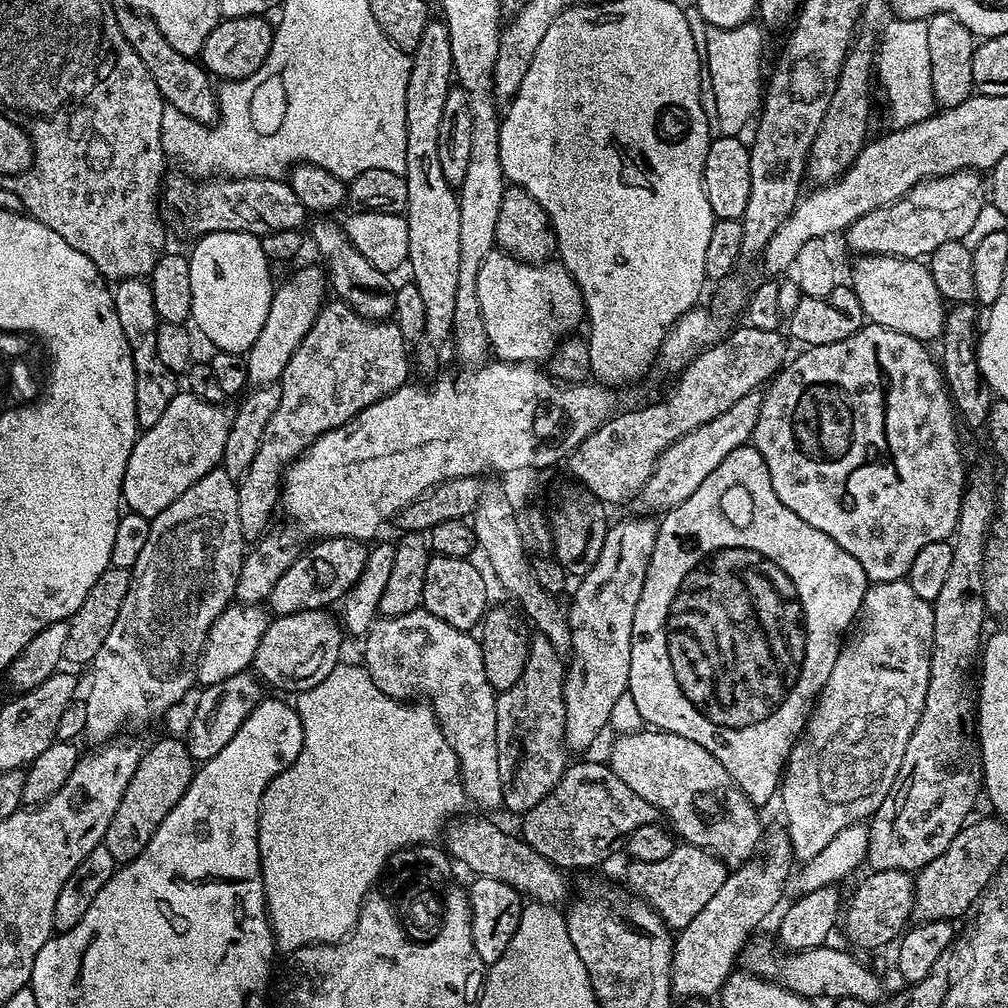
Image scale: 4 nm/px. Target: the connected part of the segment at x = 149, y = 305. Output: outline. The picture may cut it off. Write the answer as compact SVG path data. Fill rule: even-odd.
M135 276L119 281L112 293L114 310L118 310L118 323L122 326L122 334L126 334L126 342L130 346L130 354L134 358L134 390L136 391L137 425L149 428L162 418L166 406L170 406L170 398L178 391L177 373L171 372L158 358L158 330L162 323L160 315L154 310L154 290L145 277Z

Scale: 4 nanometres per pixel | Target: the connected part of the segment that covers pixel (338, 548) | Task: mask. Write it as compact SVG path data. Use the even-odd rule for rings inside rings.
M330 536L317 539L313 544L316 544L313 548L305 547L290 566L290 570L286 570L286 574L282 574L278 582L274 582L274 590L268 595L266 604L276 616L315 608L327 609L343 600L354 582L358 582L362 566L366 566L368 557L365 541L349 536Z

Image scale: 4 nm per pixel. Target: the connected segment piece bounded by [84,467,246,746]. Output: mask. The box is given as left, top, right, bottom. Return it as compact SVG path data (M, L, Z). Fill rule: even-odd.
M218 467L210 474L206 474L206 478L198 478L198 482L194 482L194 486L190 486L190 490L186 490L186 494L182 494L182 498L174 498L174 502L170 502L170 506L166 506L166 510L162 510L162 514L158 514L152 520L150 538L146 538L146 547L142 549L142 554L138 554L138 562L134 562L134 566L130 570L132 581L130 590L126 594L126 602L122 602L122 610L118 610L118 618L114 618L114 626L110 626L110 634L106 638L106 642L102 642L102 650L98 650L98 654L90 665L92 685L89 686L88 696L86 695L84 700L86 706L84 736L87 739L92 739L93 745L99 746L104 741L112 739L113 736L123 733L127 729L124 728L127 724L148 724L151 720L158 719L163 712L170 711L191 690L192 684L197 683L196 663L200 657L202 646L206 642L206 634L210 630L214 618L218 618L218 614L222 614L222 610L226 610L229 604L233 603L238 586L238 574L242 570L242 562L246 555L242 522L238 518L237 487L237 481L230 474L226 474L223 467Z

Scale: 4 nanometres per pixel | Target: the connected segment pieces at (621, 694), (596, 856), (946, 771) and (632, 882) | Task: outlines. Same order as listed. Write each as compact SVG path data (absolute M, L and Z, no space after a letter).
M639 514L632 516L629 520L620 520L611 525L606 534L606 542L602 546L602 554L598 554L598 562L579 581L576 593L572 596L572 605L567 605L568 625L572 631L572 651L570 659L566 664L564 674L564 701L566 702L566 726L564 727L564 747L569 753L584 752L600 736L600 731L608 724L608 719L612 716L612 711L616 708L616 703L620 699L625 699L628 690L628 679L630 678L630 646L632 645L632 635L634 634L634 610L638 606L638 598L642 598L642 582L646 582L646 570L650 566L650 558L654 554L654 542L656 541L657 521L651 515Z
M584 760L581 764L569 763L564 769L562 778L552 787L550 794L538 802L530 811L523 813L523 840L538 854L542 854L550 863L561 870L568 868L592 868L600 864L612 852L612 844L627 841L628 835L638 826L655 824L658 820L658 809L650 806L646 798L638 798L618 774L612 772L607 763L595 764L592 760Z
M980 468L976 474L969 477L967 485L964 488L964 497L962 498L962 506L958 514L958 522L954 539L951 541L952 553L954 554L954 562L950 562L950 571L945 579L942 591L939 592L938 598L932 601L932 609L934 610L934 642L932 643L932 657L930 658L930 682L926 690L926 702L922 714L918 718L918 726L914 726L914 734L910 734L910 742L906 742L906 754L902 758L902 766L898 770L898 778L894 782L894 786L890 790L890 794L885 798L878 810L872 813L870 817L870 825L868 827L868 858L867 863L871 865L877 872L882 870L902 870L903 872L911 872L913 874L925 868L930 862L934 862L934 858L938 858L938 854L942 854L942 850L946 850L946 846L950 846L950 842L954 842L954 838L964 829L964 825L969 823L972 807L976 804L976 791L979 793L982 788L982 769L978 759L978 748L968 737L968 723L974 720L974 680L968 675L973 675L974 664L972 668L972 659L979 657L982 652L982 637L984 632L984 616L986 617L986 609L984 607L984 552L988 548L990 533L992 528L992 519L998 516L998 476L992 473L988 468Z
M683 842L677 843L673 852L658 862L632 860L629 865L627 887L649 904L672 930L685 928L691 922L694 914L714 898L730 871L716 853Z

